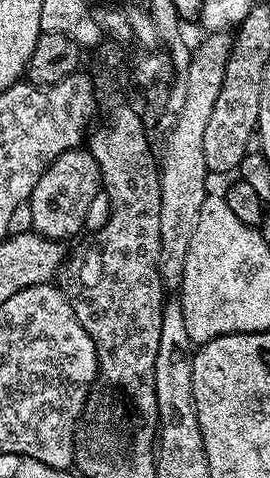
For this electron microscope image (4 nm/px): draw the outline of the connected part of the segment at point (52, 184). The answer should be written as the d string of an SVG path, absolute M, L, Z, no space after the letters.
M89 149L66 151L52 161L52 165L36 181L28 200L32 211L32 227L38 234L67 241L78 235L86 227L88 205L92 205L92 197L103 190L100 165L92 157Z

